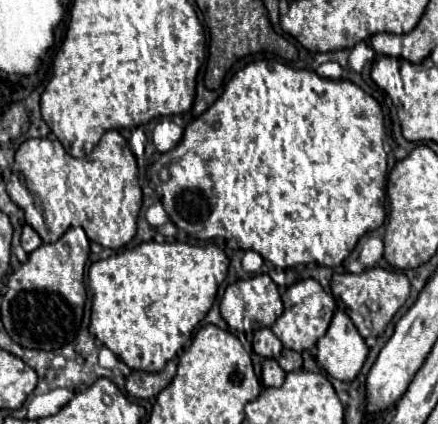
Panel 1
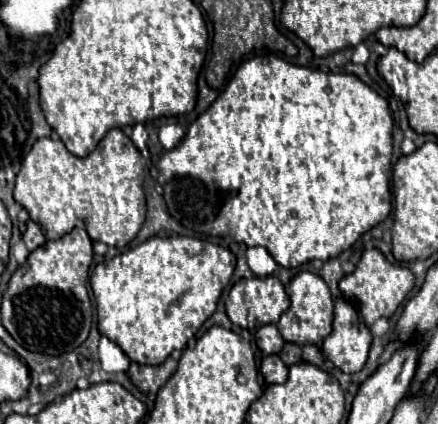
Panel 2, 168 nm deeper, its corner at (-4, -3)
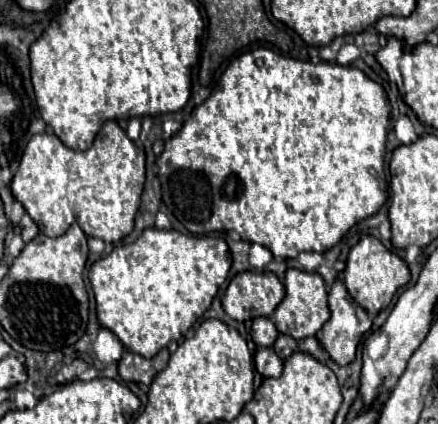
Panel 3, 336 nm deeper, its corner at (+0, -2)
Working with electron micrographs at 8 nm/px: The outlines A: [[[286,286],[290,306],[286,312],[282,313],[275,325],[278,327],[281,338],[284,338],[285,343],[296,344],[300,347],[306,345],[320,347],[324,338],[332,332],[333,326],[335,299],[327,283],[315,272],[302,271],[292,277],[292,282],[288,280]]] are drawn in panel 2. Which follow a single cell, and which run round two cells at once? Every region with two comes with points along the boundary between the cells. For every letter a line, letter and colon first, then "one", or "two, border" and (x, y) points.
A: one

